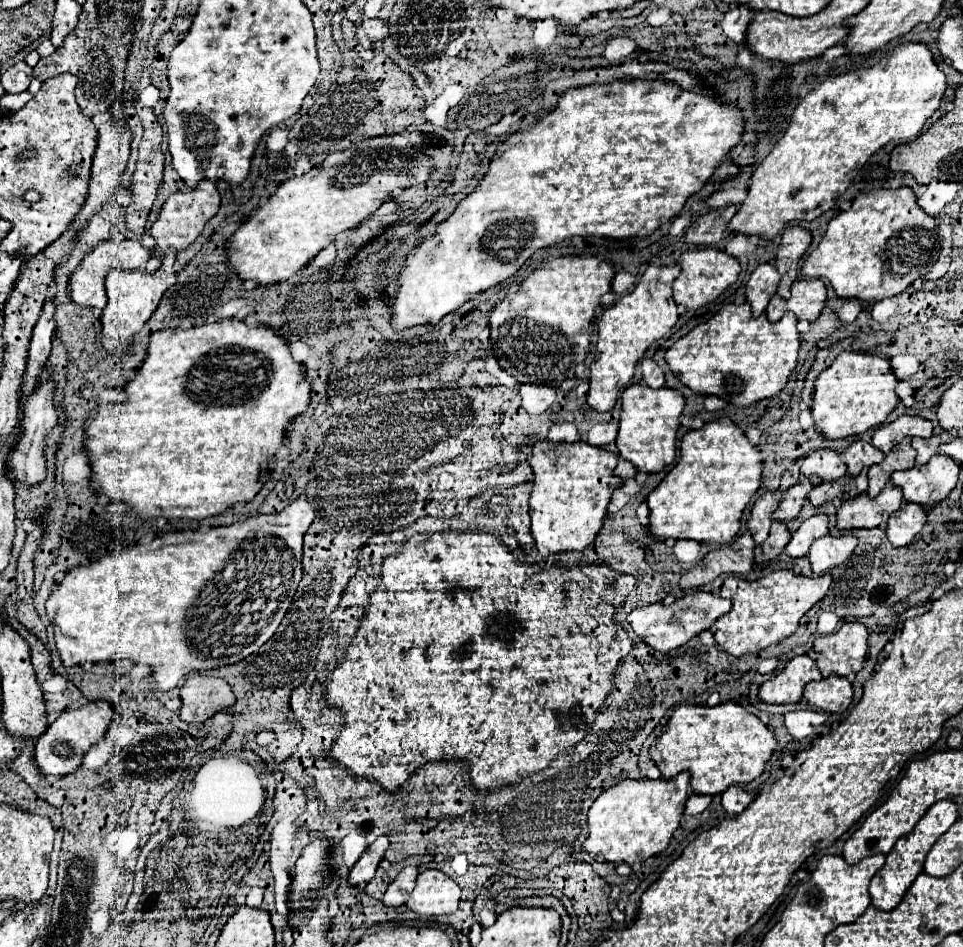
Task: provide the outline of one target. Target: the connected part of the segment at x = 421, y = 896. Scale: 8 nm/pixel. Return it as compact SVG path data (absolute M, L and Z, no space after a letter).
M424 869L418 873L416 887L406 903L418 915L446 915L454 913L460 903L460 887L438 869Z

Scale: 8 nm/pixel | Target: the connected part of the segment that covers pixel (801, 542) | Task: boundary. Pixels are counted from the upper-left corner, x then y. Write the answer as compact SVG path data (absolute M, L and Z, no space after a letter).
M812 515L808 517L794 533L790 543L786 545L786 553L796 559L808 555L810 545L828 533L828 515Z

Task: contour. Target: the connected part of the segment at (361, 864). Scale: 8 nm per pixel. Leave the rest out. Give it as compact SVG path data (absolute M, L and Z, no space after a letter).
M382 835L382 837L378 837L378 839L362 853L362 857L360 857L360 859L354 863L354 867L350 869L350 877L348 877L350 885L368 883L368 881L374 877L376 867L378 867L378 863L382 861L384 851L388 849L388 845L390 845L388 837Z

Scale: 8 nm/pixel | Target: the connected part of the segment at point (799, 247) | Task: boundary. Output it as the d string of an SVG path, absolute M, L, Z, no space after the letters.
M798 225L786 227L786 231L782 233L782 241L776 253L776 269L780 273L778 295L782 299L790 297L790 285L798 277L798 261L810 247L810 241L812 241L812 235Z

